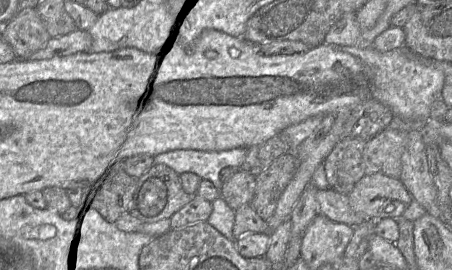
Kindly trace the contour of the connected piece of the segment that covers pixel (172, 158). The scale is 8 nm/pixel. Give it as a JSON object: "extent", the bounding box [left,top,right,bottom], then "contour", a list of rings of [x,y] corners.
{"extent":[154,148,248,190],"contour":[[[234,148],[223,151],[173,150],[158,154],[154,164],[170,167],[178,174],[194,173],[211,181],[221,190],[221,171],[226,167],[242,167],[248,148]]]}

